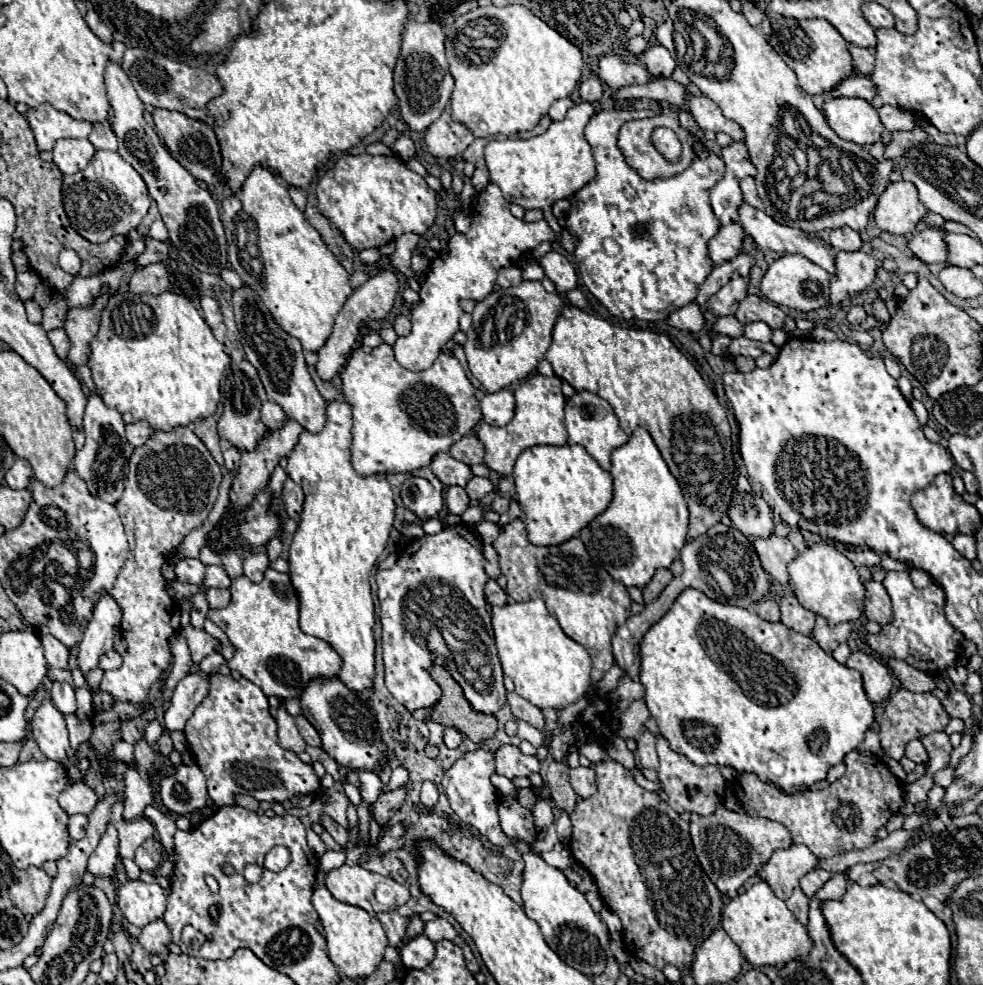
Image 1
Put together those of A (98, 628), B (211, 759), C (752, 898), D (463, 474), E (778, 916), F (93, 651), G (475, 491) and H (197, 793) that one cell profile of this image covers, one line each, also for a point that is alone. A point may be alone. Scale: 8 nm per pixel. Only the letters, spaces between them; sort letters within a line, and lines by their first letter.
A F
B
C E
D
G
H

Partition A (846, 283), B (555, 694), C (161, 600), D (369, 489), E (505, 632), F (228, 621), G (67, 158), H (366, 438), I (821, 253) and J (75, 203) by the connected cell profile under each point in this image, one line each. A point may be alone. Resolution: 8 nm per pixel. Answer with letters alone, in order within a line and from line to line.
A
B E
C
D
F
G
H
I
J

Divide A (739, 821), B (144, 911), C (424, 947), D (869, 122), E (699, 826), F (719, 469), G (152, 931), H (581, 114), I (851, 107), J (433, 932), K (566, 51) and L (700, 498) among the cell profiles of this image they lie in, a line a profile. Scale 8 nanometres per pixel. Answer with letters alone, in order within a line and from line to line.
A E
B
C
D I
F L
G
H
J
K

